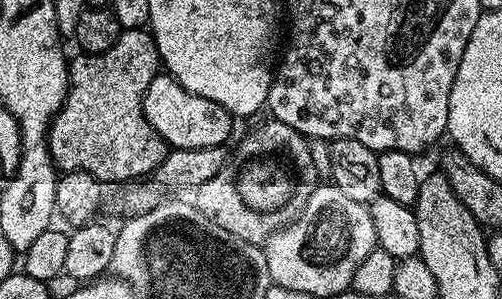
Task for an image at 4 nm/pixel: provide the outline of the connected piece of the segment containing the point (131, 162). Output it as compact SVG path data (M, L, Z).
M126 29L121 37L104 53L87 55L78 53L68 63L70 69L70 88L64 105L54 117L48 132L50 156L59 172L87 171L92 173L103 185L118 183L125 185L143 177L153 176L154 170L164 161L168 150L166 142L148 125L144 117L142 102L150 80L160 74L158 41L146 29Z

